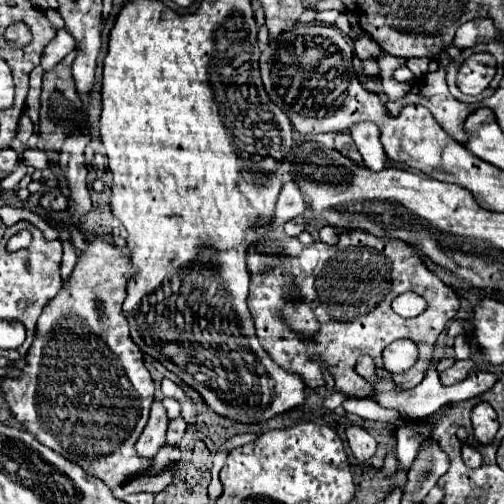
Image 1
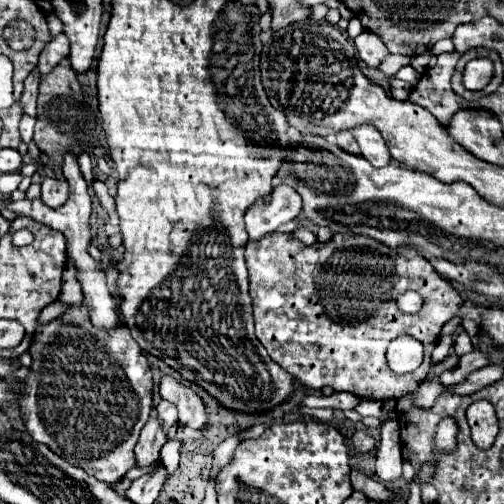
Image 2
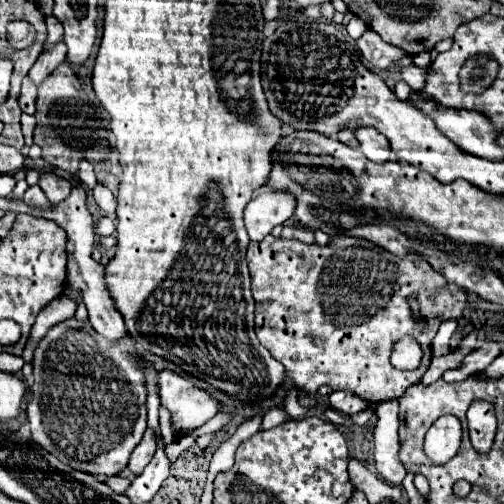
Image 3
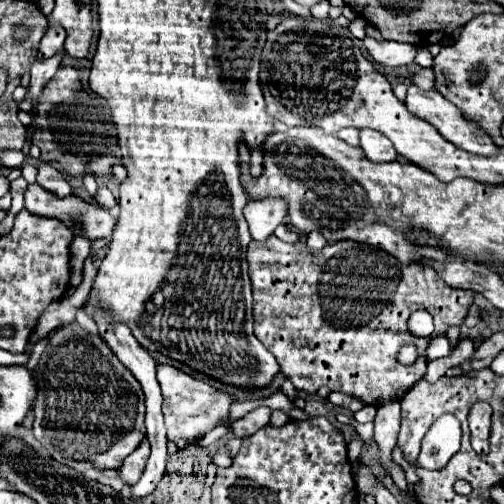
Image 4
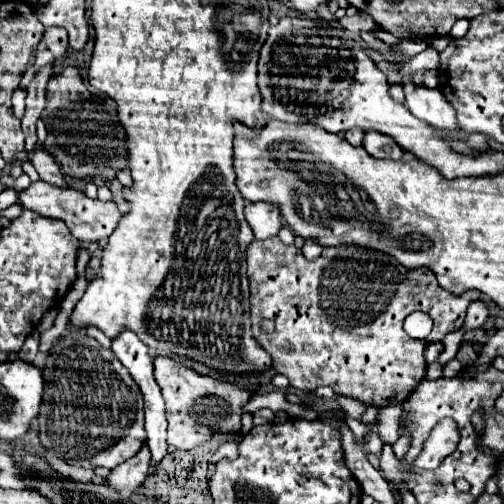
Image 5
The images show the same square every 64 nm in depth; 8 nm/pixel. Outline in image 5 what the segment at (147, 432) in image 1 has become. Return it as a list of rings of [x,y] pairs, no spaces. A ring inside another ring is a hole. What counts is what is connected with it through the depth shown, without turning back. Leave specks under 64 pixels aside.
[[[144,446],[136,456],[132,456],[132,460],[126,460],[124,464],[110,470],[110,476],[106,478],[106,486],[118,492],[136,490],[144,482],[148,468],[150,468],[150,452]]]

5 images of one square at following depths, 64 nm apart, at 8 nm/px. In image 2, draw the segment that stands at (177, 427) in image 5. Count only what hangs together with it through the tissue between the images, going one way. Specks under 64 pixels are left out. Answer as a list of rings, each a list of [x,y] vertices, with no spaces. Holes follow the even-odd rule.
[[[164,376],[160,380],[160,396],[178,408],[178,422],[182,426],[198,430],[206,424],[206,404],[190,386],[178,382],[172,376]]]

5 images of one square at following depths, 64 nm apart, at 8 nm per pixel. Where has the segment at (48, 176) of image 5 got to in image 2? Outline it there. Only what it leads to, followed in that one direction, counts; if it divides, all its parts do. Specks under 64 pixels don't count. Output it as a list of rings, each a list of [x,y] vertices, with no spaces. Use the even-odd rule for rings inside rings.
[[[44,178],[42,180],[42,202],[46,206],[60,206],[68,200],[68,182],[58,180],[58,178]]]

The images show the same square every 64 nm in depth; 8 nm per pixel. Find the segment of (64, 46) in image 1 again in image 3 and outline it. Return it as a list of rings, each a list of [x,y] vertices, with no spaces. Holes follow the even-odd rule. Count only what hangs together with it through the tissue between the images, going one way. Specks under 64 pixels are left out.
[[[58,42],[54,48],[50,48],[50,50],[46,50],[46,52],[40,54],[40,58],[36,60],[36,64],[28,72],[30,80],[36,86],[40,86],[64,60],[66,60],[66,48],[64,48],[64,42]]]

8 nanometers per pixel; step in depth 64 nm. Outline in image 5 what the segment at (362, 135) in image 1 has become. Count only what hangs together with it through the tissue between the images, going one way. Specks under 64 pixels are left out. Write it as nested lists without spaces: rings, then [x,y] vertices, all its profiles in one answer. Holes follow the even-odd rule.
[[[366,132],[362,146],[376,158],[400,160],[406,154],[390,136],[384,136],[380,132]]]

